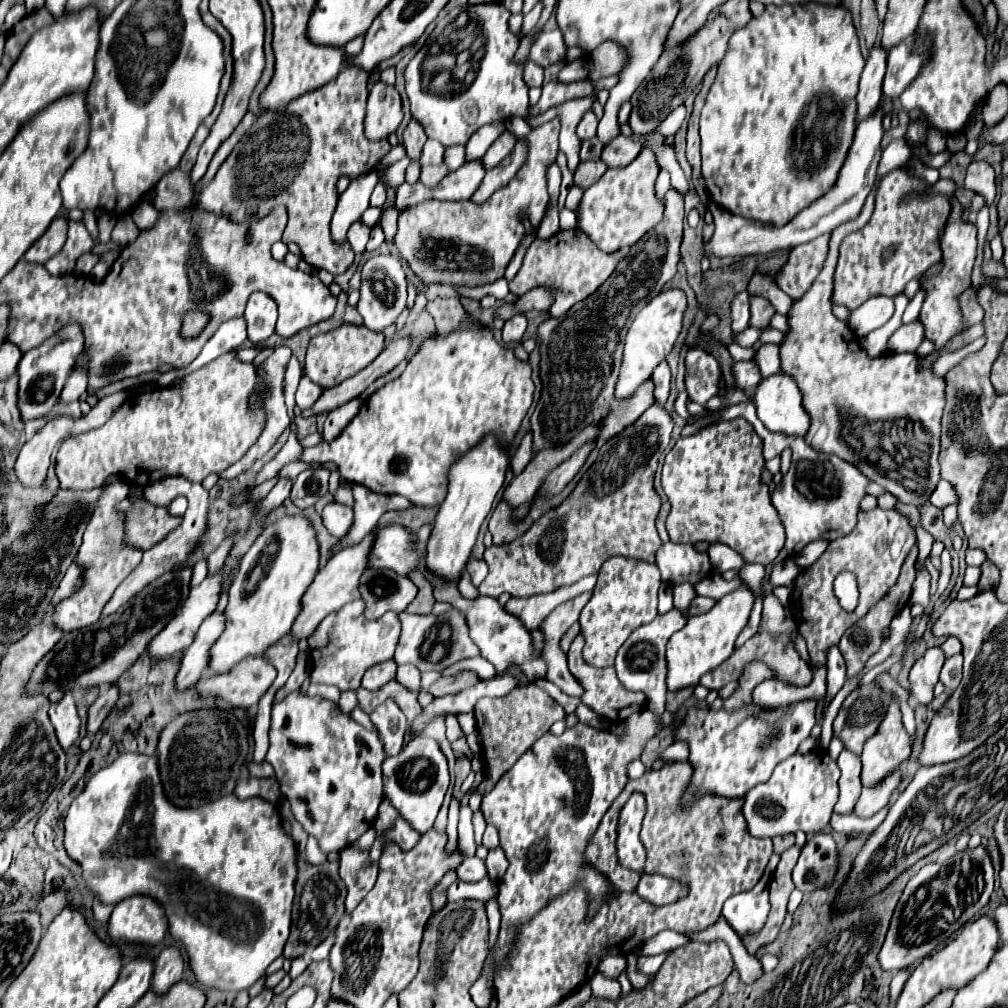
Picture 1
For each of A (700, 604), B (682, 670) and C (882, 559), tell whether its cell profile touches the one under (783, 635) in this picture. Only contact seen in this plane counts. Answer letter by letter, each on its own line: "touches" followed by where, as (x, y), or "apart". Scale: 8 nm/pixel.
A: apart
B: touches (716, 666)
C: touches (793, 618)

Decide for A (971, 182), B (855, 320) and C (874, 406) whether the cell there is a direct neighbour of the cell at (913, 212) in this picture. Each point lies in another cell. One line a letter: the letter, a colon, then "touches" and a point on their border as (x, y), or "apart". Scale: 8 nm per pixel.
A: apart
B: touches (870, 298)
C: touches (837, 257)

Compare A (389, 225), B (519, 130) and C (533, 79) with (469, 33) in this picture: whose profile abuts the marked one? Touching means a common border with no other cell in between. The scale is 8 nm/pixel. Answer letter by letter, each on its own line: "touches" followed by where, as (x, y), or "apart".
A: apart
B: touches (522, 119)
C: touches (522, 76)

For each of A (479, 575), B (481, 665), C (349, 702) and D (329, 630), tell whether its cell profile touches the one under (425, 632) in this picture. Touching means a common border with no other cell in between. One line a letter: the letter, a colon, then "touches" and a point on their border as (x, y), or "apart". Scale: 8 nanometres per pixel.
A: apart
B: touches (459, 661)
C: apart
D: touches (399, 635)

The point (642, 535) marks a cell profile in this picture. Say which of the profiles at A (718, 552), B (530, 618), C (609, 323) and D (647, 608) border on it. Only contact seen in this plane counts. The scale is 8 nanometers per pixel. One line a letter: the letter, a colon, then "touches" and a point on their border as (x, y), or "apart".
A: apart
B: touches (555, 589)
C: touches (630, 425)
D: touches (624, 557)

